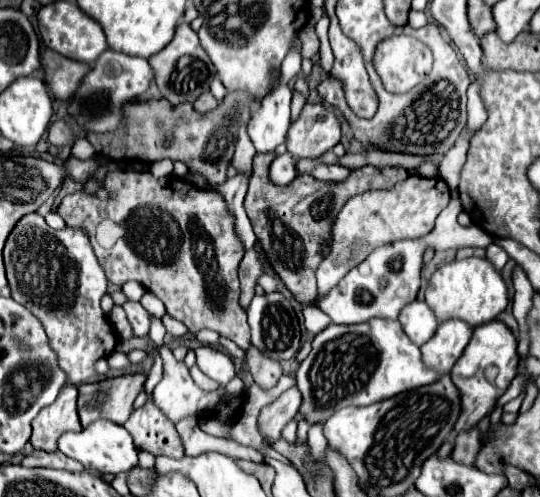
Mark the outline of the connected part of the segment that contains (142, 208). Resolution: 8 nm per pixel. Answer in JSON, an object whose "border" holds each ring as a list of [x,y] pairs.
{"border":[[[113,170],[107,174],[103,184],[107,184],[109,200],[99,200],[97,196],[75,192],[61,202],[57,212],[69,228],[83,228],[91,238],[91,242],[95,242],[95,230],[105,218],[123,226],[125,234],[113,244],[113,252],[97,250],[97,260],[101,268],[105,268],[107,280],[113,282],[115,286],[121,286],[123,282],[129,280],[137,280],[157,298],[161,298],[165,310],[175,320],[183,322],[191,334],[195,334],[201,328],[211,328],[221,336],[233,340],[239,348],[249,348],[251,342],[249,324],[245,310],[239,306],[239,278],[237,278],[237,266],[243,258],[243,246],[233,230],[233,218],[227,212],[225,200],[215,192],[193,188],[175,176],[169,176],[167,182],[155,178],[151,172]]]}

